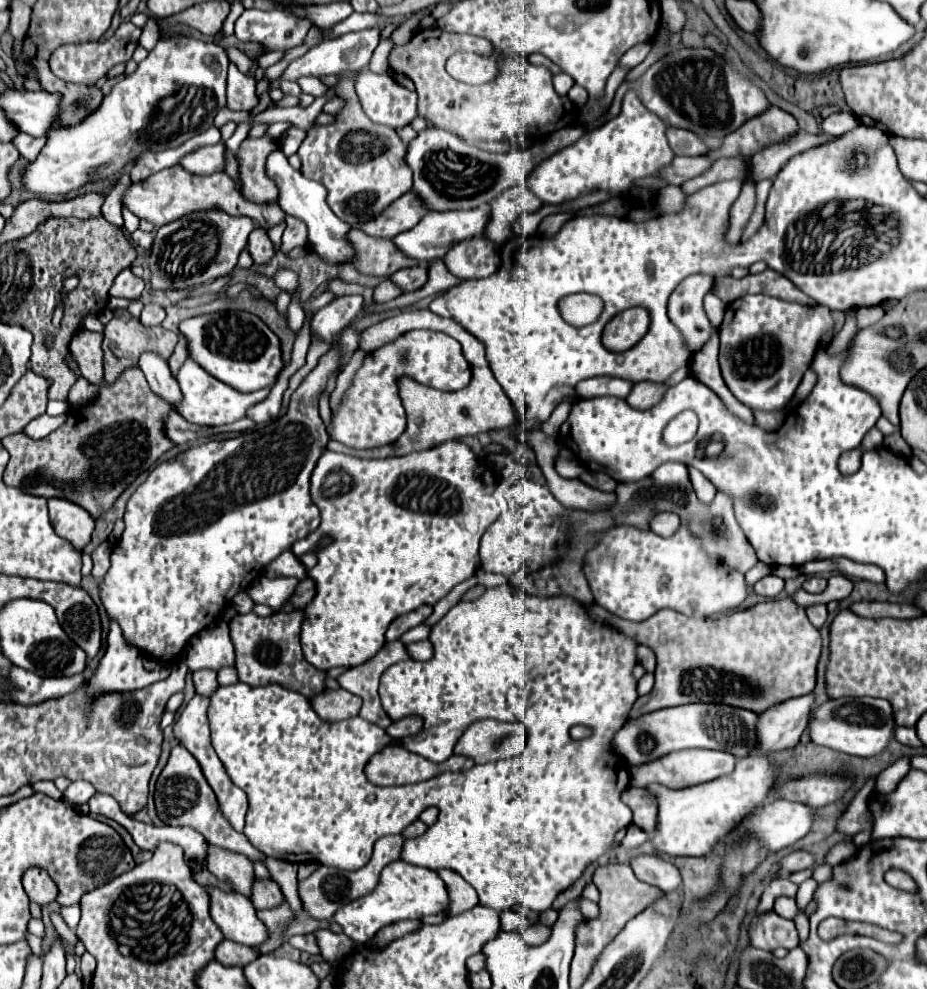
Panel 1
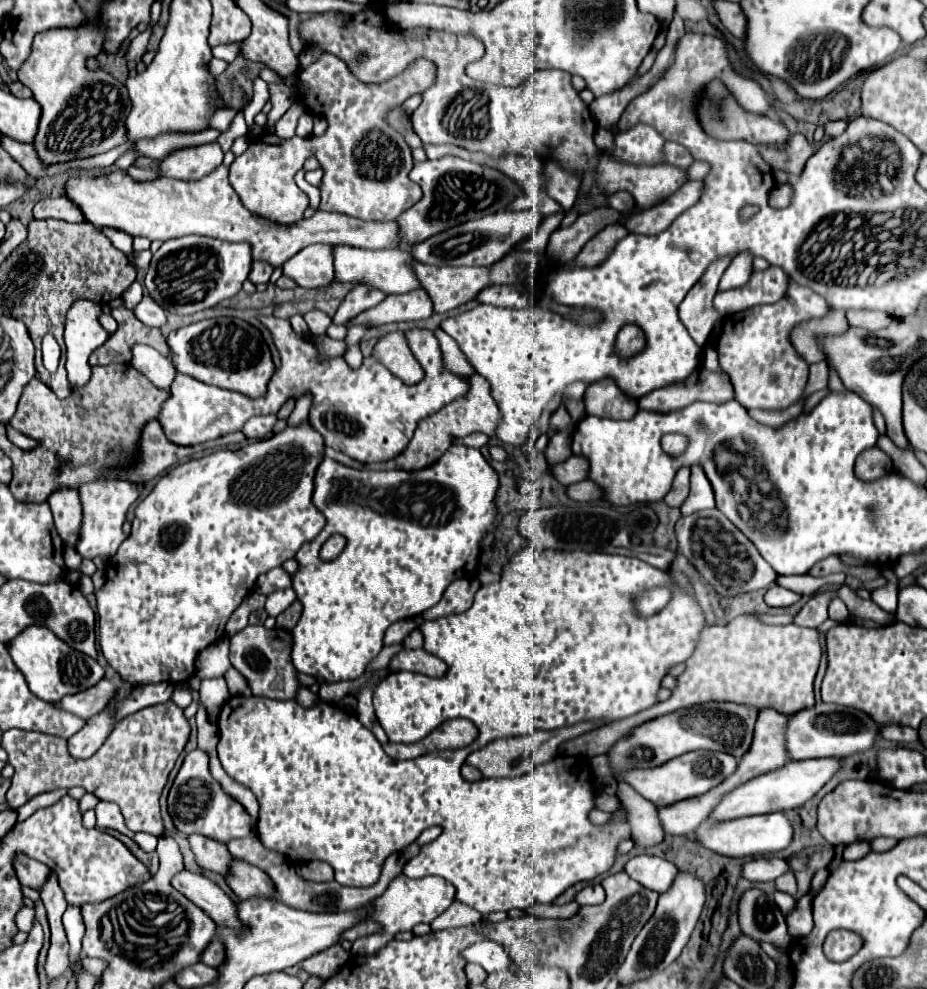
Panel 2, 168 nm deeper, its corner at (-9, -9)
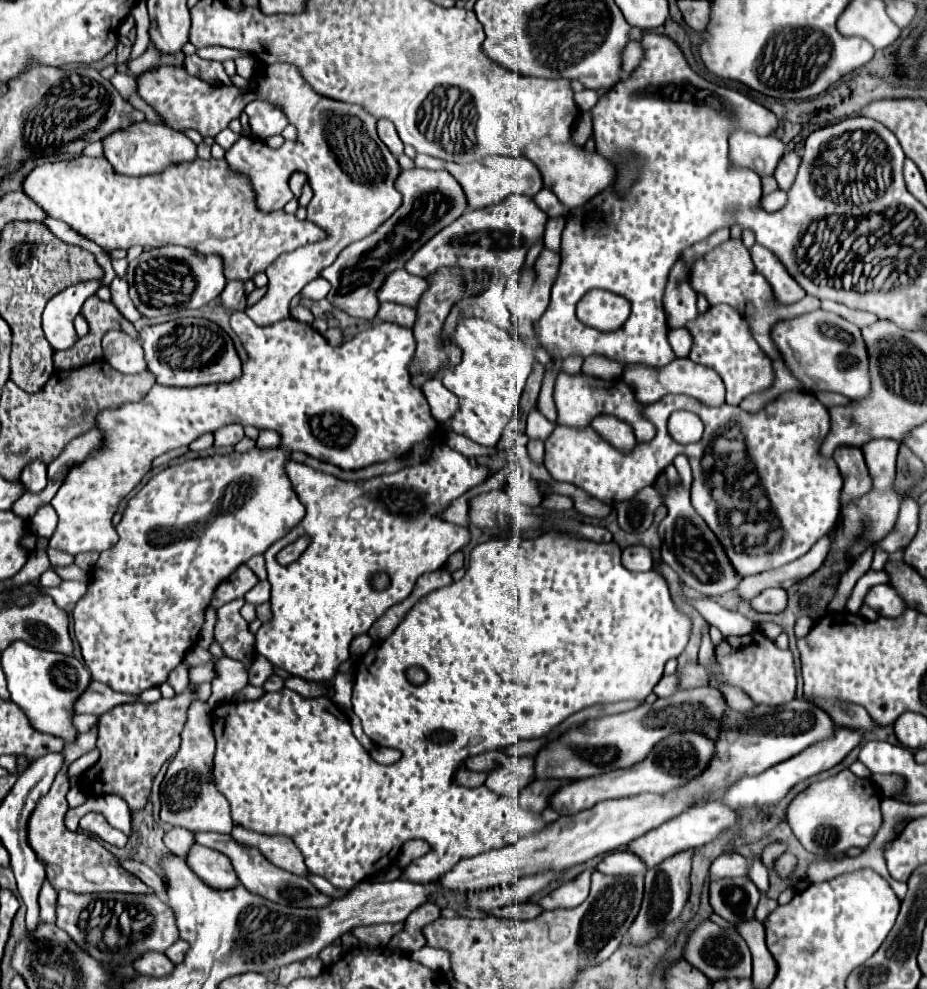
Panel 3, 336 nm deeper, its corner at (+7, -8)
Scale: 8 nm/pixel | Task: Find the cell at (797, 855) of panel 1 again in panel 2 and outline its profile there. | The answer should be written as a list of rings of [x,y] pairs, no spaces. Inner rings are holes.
[[[762,858],[744,864],[744,878],[752,882],[774,882],[786,872],[792,872],[792,868],[786,860],[780,858]]]

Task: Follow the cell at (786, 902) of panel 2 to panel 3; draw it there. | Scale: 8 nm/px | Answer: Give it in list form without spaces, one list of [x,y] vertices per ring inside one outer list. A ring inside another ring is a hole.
[[[756,857],[750,867],[748,867],[748,877],[756,883],[756,887],[764,893],[768,889],[768,869],[764,867],[764,863]]]

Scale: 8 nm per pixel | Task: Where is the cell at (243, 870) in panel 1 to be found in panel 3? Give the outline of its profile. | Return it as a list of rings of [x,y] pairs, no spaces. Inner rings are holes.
[[[170,827],[166,833],[164,833],[164,845],[172,851],[172,853],[176,853],[176,855],[180,855],[180,857],[186,857],[188,855],[188,849],[192,847],[192,843],[194,843],[194,833],[192,831],[188,831],[188,829],[184,829],[184,827]]]

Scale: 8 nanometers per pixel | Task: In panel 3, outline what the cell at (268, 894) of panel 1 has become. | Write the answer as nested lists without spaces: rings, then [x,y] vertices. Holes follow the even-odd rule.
[[[198,843],[192,845],[192,851],[186,855],[188,867],[196,871],[196,875],[214,889],[230,889],[236,887],[238,877],[230,865],[230,859],[214,849],[202,847]]]

